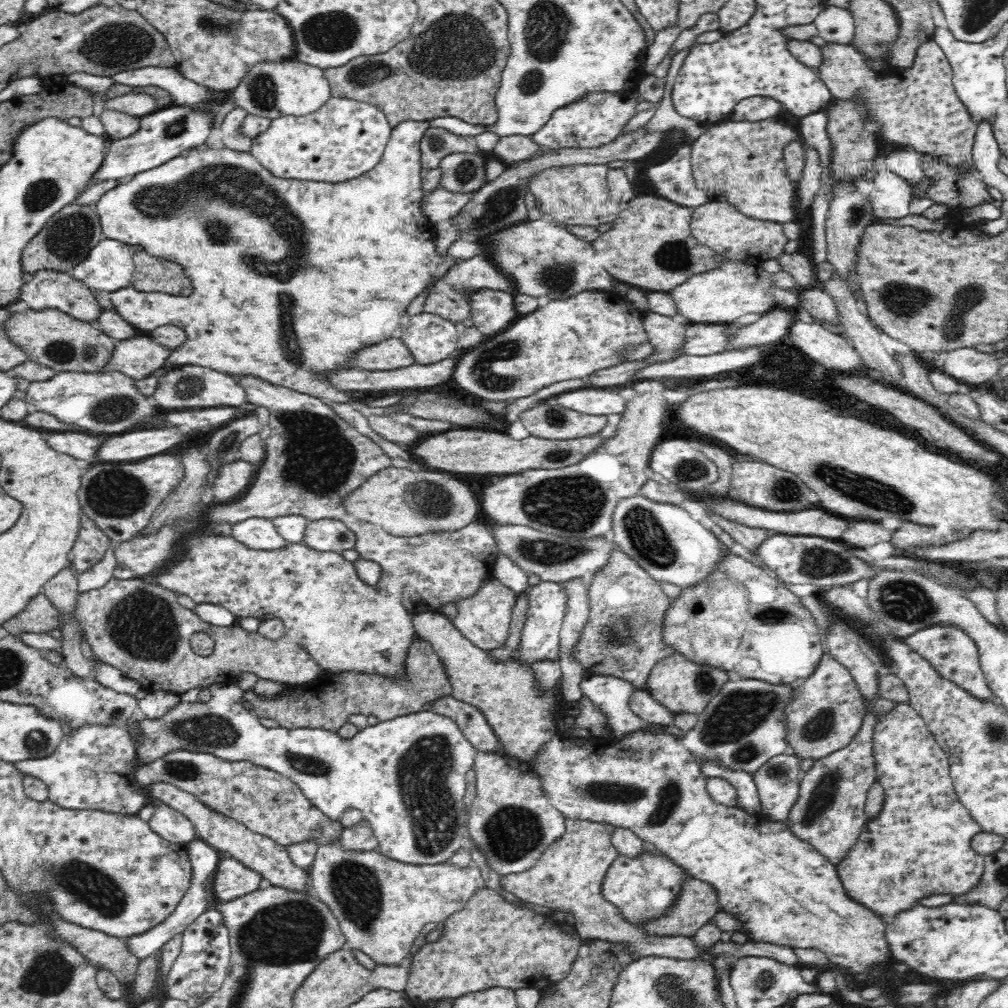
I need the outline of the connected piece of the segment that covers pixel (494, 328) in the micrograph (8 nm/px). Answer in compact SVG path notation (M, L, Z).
M480 290L471 295L471 318L474 326L489 338L510 328L521 316L511 294Z

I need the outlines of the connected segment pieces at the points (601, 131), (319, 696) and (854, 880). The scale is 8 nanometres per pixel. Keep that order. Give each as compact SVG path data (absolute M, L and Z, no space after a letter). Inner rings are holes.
M639 92L590 93L581 101L556 109L550 120L533 134L531 139L542 148L599 148L609 144L620 134L620 130L637 113L636 100Z
M416 635L406 652L404 672L400 676L384 676L371 672L324 672L323 678L306 684L292 685L280 694L261 696L253 688L242 690L251 710L262 718L278 720L280 727L319 728L338 732L352 715L375 716L379 721L392 720L422 711L428 704L450 695L450 683L443 664L433 646Z
M896 703L895 708L890 713L881 716L873 732L873 749L876 759L877 782L881 784L885 792L884 804L880 812L878 812L879 816L870 819L866 826L864 826L864 830L860 830L856 844L850 846L850 850L848 850L846 856L836 864L836 872L838 873L838 877L840 877L840 881L842 881L846 895L848 895L850 899L864 905L864 907L870 909L870 911L874 911L885 924L888 924L897 914L910 910L914 905L920 905L919 902L926 897L937 894L961 895L968 892L968 890L972 890L976 884L979 884L985 867L984 856L972 848L971 842L972 839L983 830L981 826L972 819L969 811L958 798L951 777L947 753L944 752L944 749L940 746L936 737L929 731L924 719L916 712L916 709L911 704Z

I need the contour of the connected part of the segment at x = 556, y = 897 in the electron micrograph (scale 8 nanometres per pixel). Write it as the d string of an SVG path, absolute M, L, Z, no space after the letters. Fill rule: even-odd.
M570 818L566 819L565 823L566 832L548 846L532 868L500 876L501 889L528 903L571 912L577 920L574 929L582 938L622 943L632 961L647 956L668 957L674 960L696 959L698 947L693 937L657 936L646 932L643 927L628 923L618 908L604 900L602 897L604 876L612 862L619 856L605 824L592 822L589 818Z

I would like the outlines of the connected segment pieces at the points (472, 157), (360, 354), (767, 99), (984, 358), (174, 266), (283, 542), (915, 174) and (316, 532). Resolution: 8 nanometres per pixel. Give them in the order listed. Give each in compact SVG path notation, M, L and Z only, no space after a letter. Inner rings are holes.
M480 150L476 153L455 153L442 160L444 171L441 187L450 192L472 193L486 184L485 164L487 154Z
M398 335L359 350L353 360L353 366L370 371L398 370L414 363L415 358Z
M751 96L735 104L730 120L736 122L758 122L764 119L778 119L785 106L771 96Z
M966 347L946 353L942 369L967 389L974 385L989 384L990 378L998 374L1000 367L995 354Z
M146 251L134 254L133 259L135 271L132 286L139 292L182 296L184 289L193 287L184 267L173 260L166 260Z
M250 518L234 526L232 537L255 550L286 550L290 542L278 533L272 519Z
M914 148L894 150L894 152L883 156L879 163L882 167L890 170L890 172L905 178L911 184L918 184L920 178L925 176L923 155L915 152Z
M333 519L310 521L305 544L320 552L342 553L354 549L355 535L341 522Z

